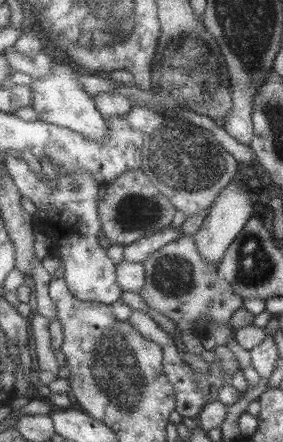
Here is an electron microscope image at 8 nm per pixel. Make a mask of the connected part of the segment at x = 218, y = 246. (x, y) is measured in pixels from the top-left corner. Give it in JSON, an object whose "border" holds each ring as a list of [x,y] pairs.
{"border":[[[236,177],[230,185],[223,189],[219,197],[209,208],[209,215],[205,219],[202,228],[194,235],[199,253],[207,259],[207,263],[221,263],[230,245],[239,237],[239,234],[246,229],[247,222],[255,213],[253,212],[253,201],[249,197],[249,191],[241,186],[241,181]]]}

